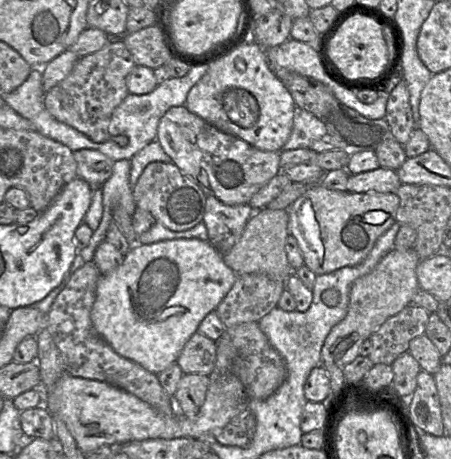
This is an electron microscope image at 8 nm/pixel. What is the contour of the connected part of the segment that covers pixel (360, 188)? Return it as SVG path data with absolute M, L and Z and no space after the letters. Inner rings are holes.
M378 167L377 169L350 174L347 191L354 193L376 192L395 193L402 185L397 170Z

